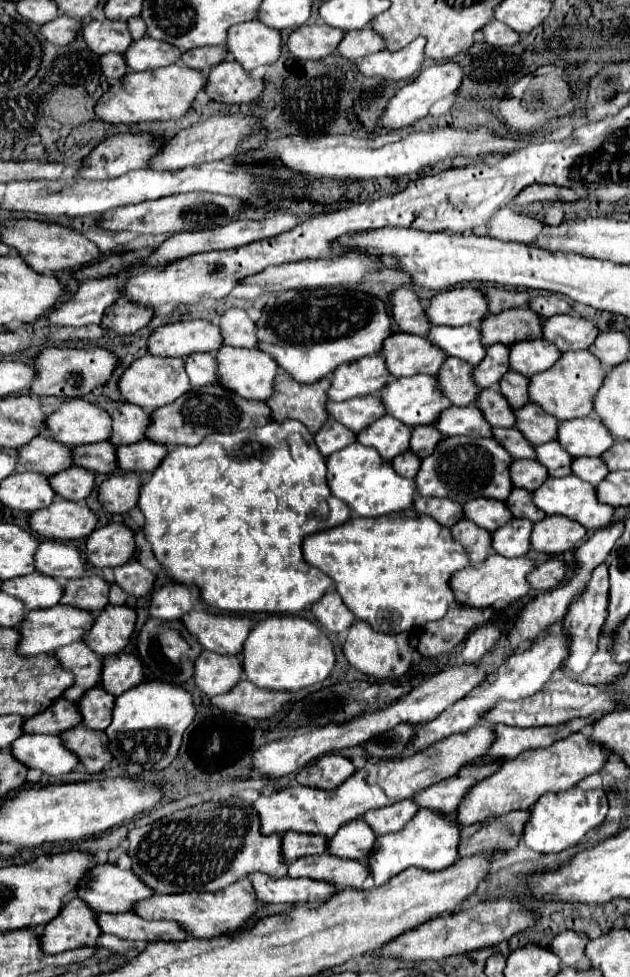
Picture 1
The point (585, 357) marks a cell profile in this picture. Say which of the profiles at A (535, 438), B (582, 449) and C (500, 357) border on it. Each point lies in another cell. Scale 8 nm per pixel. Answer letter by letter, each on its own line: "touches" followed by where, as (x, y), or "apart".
A: touches (545, 410)
B: touches (575, 418)
C: apart

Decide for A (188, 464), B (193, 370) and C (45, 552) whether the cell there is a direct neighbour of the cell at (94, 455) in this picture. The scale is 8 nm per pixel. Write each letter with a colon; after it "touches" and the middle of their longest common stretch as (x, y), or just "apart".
A: apart
B: apart
C: apart

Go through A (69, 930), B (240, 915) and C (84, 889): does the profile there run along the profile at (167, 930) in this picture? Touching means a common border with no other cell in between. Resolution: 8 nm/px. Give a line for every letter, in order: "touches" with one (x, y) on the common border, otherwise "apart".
A: touches (97, 924)
B: touches (162, 919)
C: touches (114, 913)

